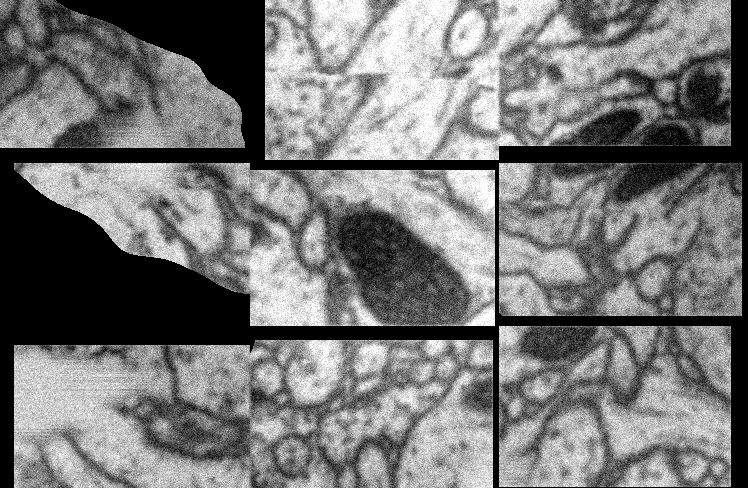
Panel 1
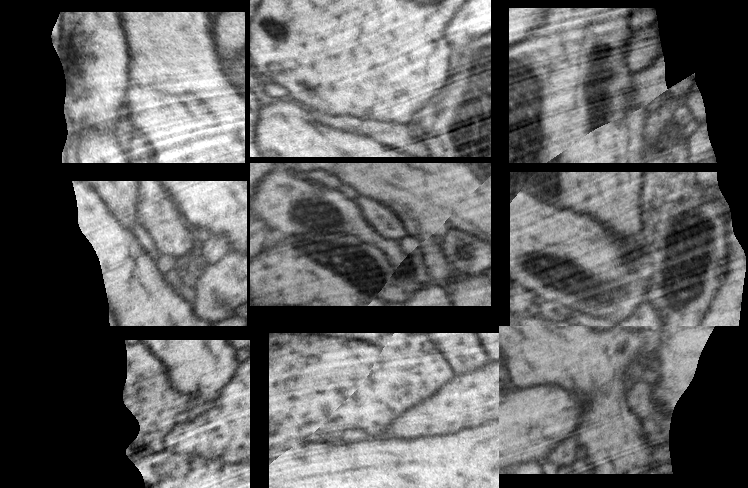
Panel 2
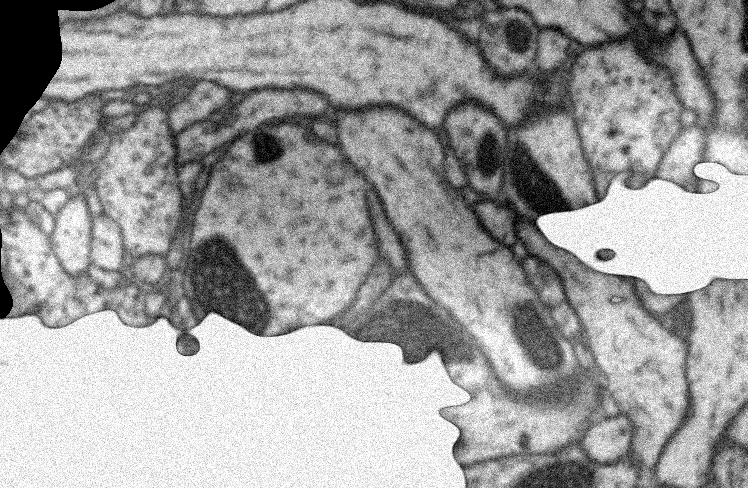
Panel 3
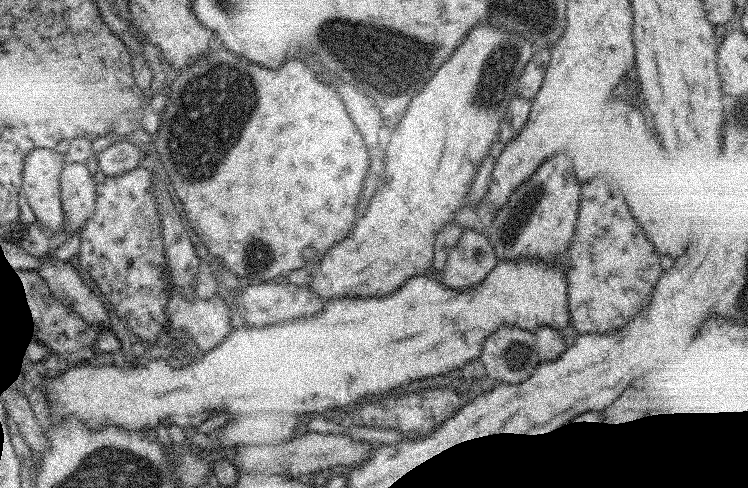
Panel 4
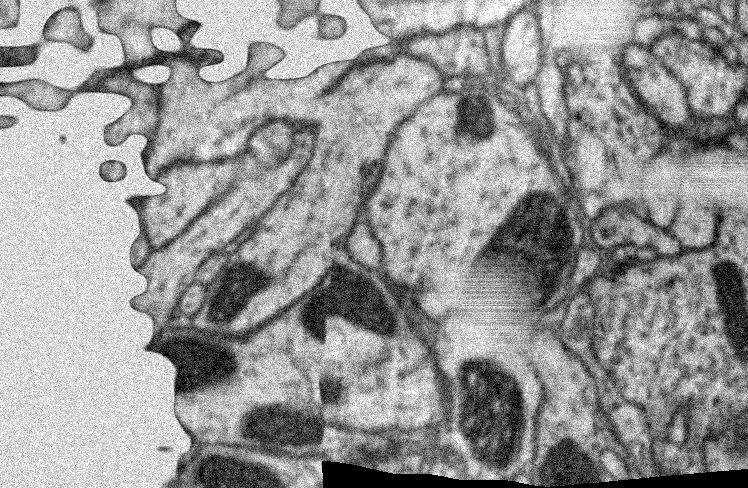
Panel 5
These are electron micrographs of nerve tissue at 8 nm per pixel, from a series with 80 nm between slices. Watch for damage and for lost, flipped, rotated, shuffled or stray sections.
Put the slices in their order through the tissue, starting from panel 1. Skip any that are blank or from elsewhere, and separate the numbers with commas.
1, 2, 3, 4, 5

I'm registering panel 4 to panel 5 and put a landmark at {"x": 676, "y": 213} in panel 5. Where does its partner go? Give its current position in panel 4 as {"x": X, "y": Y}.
{"x": 59, "y": 179}

